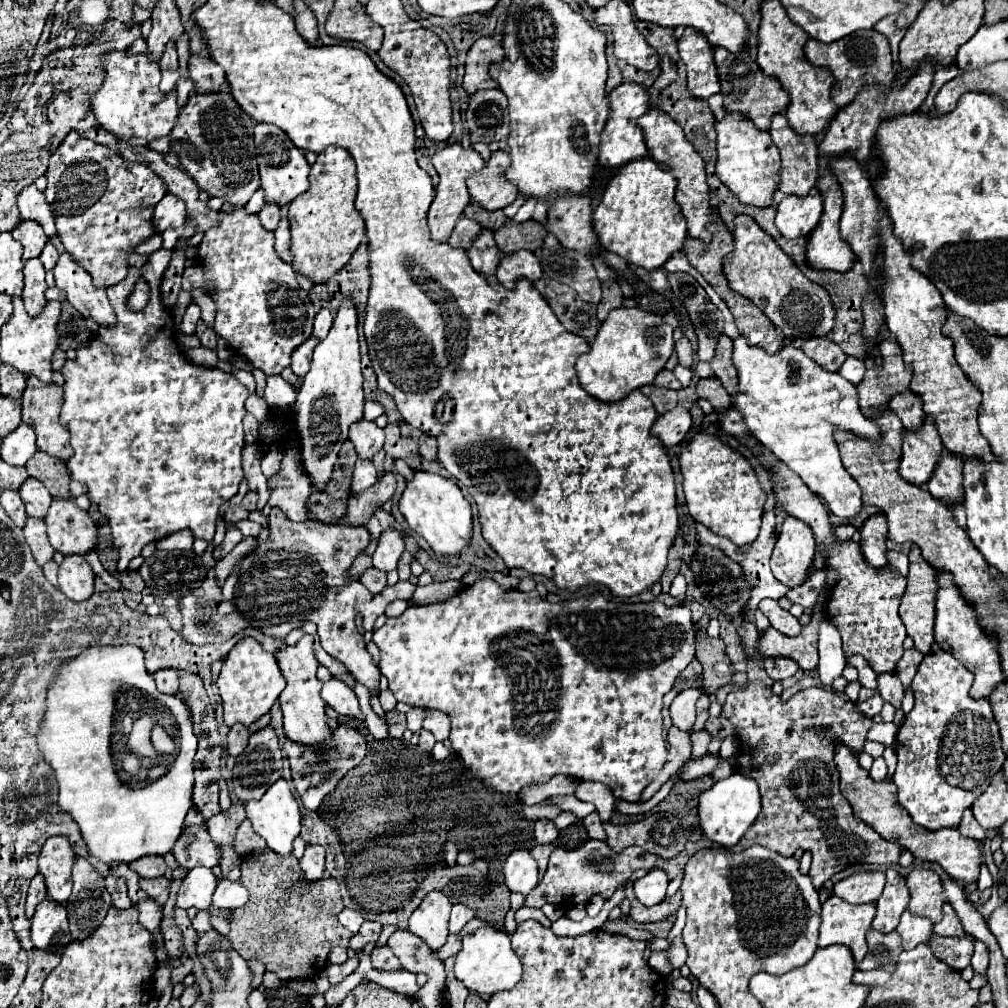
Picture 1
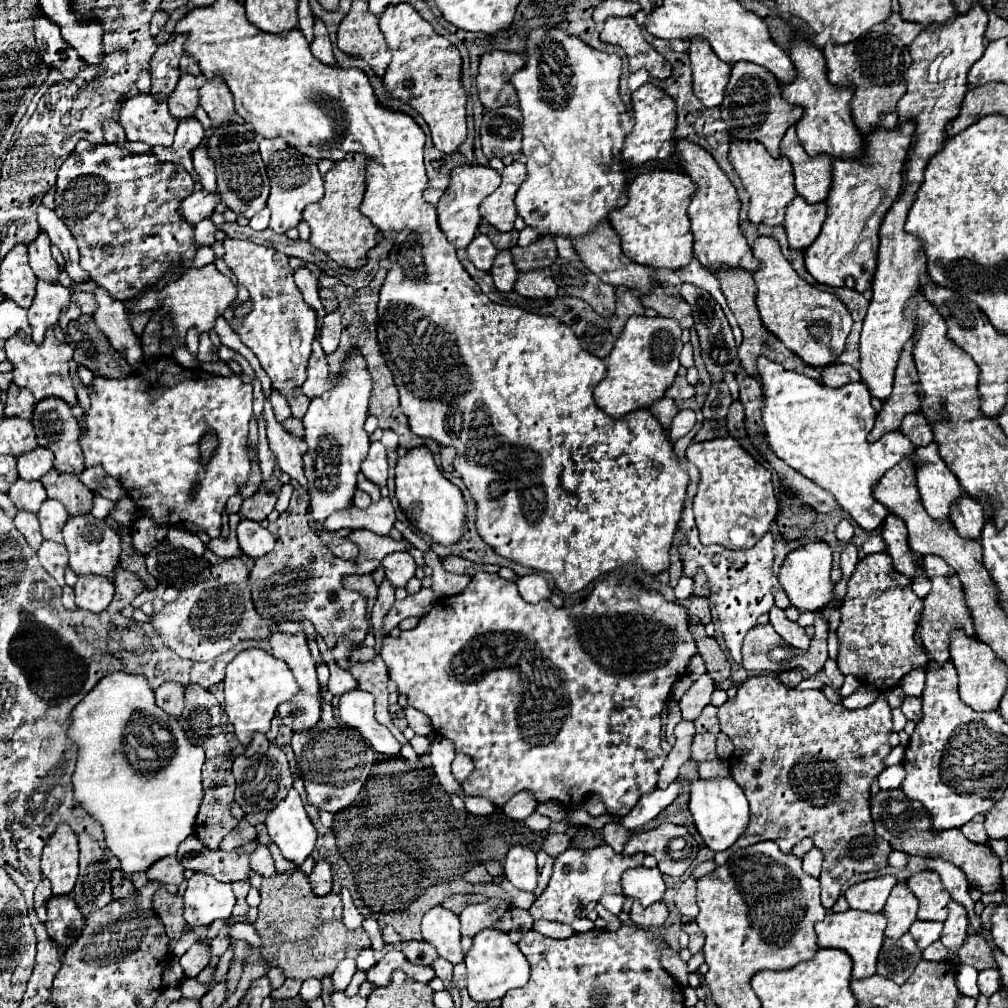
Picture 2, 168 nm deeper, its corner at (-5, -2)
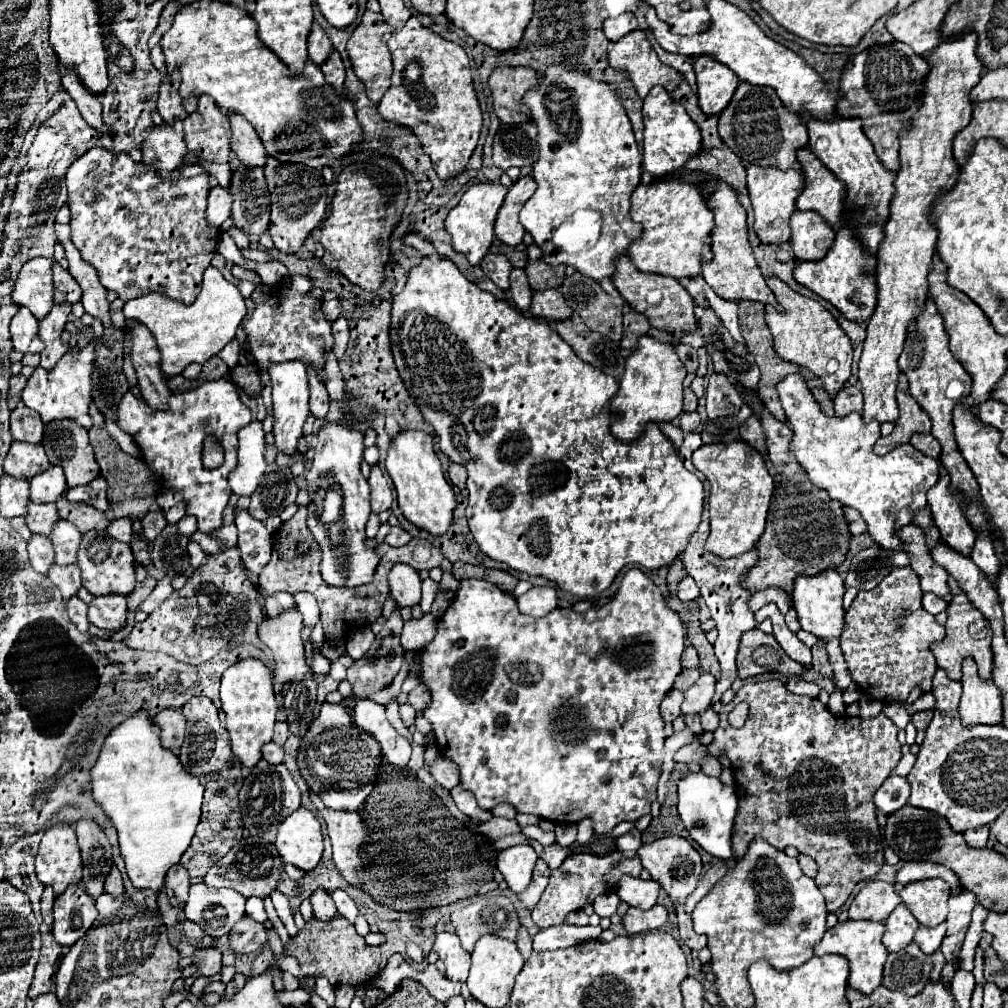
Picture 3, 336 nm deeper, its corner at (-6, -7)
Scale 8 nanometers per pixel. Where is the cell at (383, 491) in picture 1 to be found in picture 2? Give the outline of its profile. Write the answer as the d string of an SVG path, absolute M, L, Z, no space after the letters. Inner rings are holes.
M382 497L376 503L372 501L370 507L366 507L366 509L358 509L356 505L352 505L352 507L336 511L334 515L326 517L324 527L332 529L332 531L344 529L344 527L348 527L348 529L368 529L376 535L388 535L394 521L396 521L394 507L392 507L388 497Z

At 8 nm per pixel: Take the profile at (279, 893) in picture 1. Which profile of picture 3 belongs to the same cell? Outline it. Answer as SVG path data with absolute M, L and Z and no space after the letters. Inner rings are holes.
M335 916L331 922L319 922L317 918L307 922L307 928L299 932L299 936L291 938L285 946L289 956L295 956L303 974L307 976L325 976L331 986L365 986L379 974L381 950L375 946L367 946L363 936L355 932L355 926L347 922L343 916Z

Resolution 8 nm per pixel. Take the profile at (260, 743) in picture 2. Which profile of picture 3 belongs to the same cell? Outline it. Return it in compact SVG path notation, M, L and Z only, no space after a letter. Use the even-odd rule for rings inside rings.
M269 742L269 744L263 746L263 758L269 764L281 764L283 762L283 748L277 746L275 742Z

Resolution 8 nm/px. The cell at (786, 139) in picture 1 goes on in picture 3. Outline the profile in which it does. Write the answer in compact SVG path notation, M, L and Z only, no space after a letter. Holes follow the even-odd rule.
M809 148L799 150L797 156L807 178L807 184L797 198L797 208L819 212L829 226L839 226L845 202L843 182L839 182L835 174Z

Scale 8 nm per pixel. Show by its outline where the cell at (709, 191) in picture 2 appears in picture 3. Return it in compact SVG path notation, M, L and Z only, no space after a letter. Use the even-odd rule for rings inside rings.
M717 182L717 184L719 184L717 192L713 192L709 198L709 208L713 210L715 224L717 224L717 228L713 230L713 254L715 254L715 258L711 262L703 264L701 276L725 300L731 300L731 302L751 300L751 302L775 306L777 300L775 300L773 292L769 290L761 270L757 266L757 260L753 256L753 248L749 244L747 212L739 204L735 190L731 190L729 186L723 186L721 182Z

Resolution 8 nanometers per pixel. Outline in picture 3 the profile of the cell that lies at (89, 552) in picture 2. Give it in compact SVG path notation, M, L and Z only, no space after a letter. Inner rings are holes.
M83 534L79 548L79 568L83 572L83 586L93 596L105 594L121 594L127 596L135 590L135 558L127 544L117 542L109 534Z

